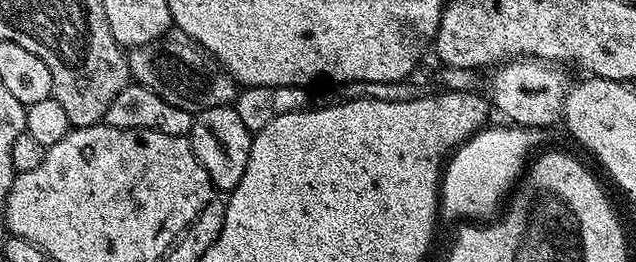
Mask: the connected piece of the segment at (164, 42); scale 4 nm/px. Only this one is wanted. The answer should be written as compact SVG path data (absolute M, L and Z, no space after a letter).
M170 30L146 46L131 49L127 57L129 77L178 110L195 114L214 106L229 106L238 95L238 85L227 70L185 32Z

